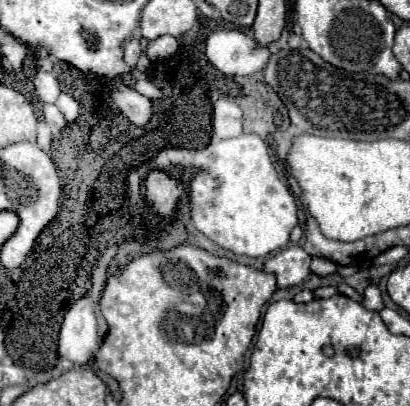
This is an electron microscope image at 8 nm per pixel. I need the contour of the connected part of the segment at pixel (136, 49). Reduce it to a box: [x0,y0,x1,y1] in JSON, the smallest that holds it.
[125,34,141,66]

